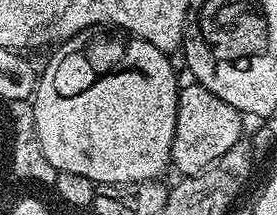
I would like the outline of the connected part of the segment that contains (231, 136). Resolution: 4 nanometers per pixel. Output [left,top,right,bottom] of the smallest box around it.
[171,81,244,176]

